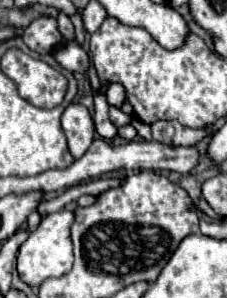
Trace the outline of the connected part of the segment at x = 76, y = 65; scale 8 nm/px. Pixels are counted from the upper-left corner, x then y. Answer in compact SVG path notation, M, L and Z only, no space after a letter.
M68 43L68 45L58 47L54 51L54 57L64 69L72 73L86 73L90 67L90 57L78 43Z

